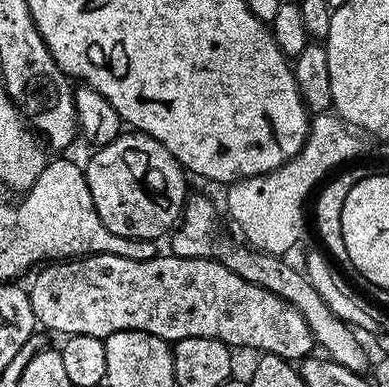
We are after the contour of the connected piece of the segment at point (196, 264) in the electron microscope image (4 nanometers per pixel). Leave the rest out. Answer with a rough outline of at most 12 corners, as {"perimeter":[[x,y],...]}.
{"perimeter":[[110,252],[27,284],[42,329],[215,338],[290,362],[296,306],[215,258]]}

